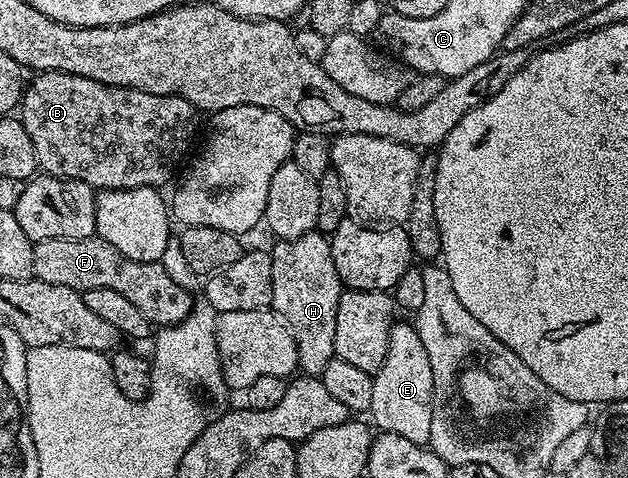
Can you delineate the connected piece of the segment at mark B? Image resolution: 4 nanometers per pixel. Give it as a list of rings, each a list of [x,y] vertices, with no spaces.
[[[44,70],[32,78],[35,79],[26,83],[17,107],[17,117],[23,123],[25,132],[29,132],[29,140],[33,140],[33,152],[37,156],[39,170],[44,174],[84,182],[96,192],[146,186],[162,188],[174,176],[179,161],[186,156],[195,138],[197,111],[184,98],[110,86],[85,76],[56,70]]]

